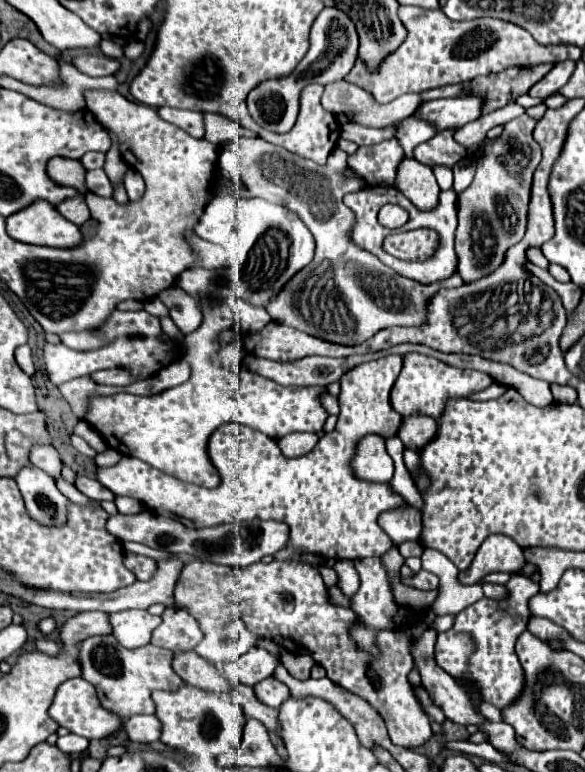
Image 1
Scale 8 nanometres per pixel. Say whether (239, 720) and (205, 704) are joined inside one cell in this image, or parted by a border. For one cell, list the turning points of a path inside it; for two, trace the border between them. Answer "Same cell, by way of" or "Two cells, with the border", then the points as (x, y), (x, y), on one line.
Same cell, by way of (223, 711)

